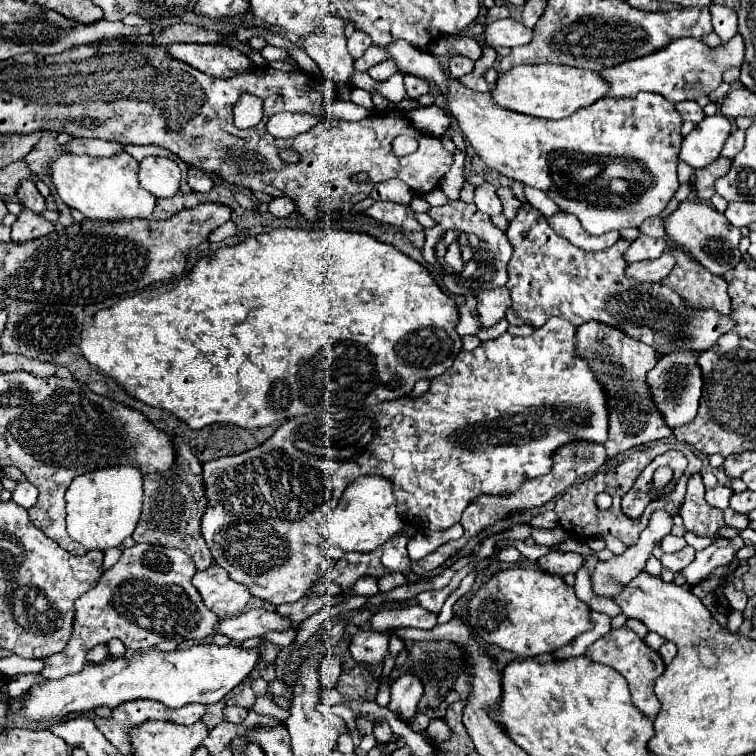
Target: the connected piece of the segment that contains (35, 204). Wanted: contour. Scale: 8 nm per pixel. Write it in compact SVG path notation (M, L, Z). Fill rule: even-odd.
M23 181L19 191L17 191L17 197L19 197L19 203L35 213L43 213L47 209L47 201L45 197L37 191L35 183L33 181Z

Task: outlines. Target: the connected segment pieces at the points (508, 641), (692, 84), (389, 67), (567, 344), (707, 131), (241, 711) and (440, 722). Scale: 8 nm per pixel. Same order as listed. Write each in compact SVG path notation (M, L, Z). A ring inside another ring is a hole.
M521 567L495 573L467 601L467 619L485 643L511 651L521 659L553 653L593 625L589 605L575 597L575 589L563 577Z
M739 35L717 47L709 47L695 37L681 37L679 41L671 41L667 49L659 49L659 53L651 53L647 57L603 69L601 75L611 83L611 91L607 93L607 97L635 97L635 93L639 91L651 91L675 103L681 103L685 99L697 101L701 95L709 95L721 85L721 77L725 71L743 65L743 53L743 37Z
M383 61L383 63L373 65L367 73L369 73L375 81L385 81L385 79L389 79L393 73L397 73L397 67L395 67L391 61Z
M551 317L543 327L535 329L535 333L529 337L515 337L511 333L505 333L499 339L483 341L473 351L461 351L457 355L455 363L451 365L451 369L447 369L443 375L433 379L429 391L417 399L401 397L399 401L385 401L385 403L379 403L379 405L367 407L367 409L345 409L345 411L327 413L327 415L313 415L313 413L299 415L299 417L287 419L275 431L275 435L269 441L265 441L263 445L259 445L257 449L205 463L203 477L205 477L205 495L209 497L209 505L207 505L207 511L201 519L201 533L203 533L203 539L207 541L207 547L213 553L215 563L221 565L233 581L245 585L251 591L251 595L265 599L273 605L293 603L293 601L299 601L307 593L309 585L313 585L317 579L321 579L331 569L331 561L325 559L325 555L321 551L321 535L319 535L317 527L325 521L329 511L335 509L345 487L351 481L355 481L357 477L379 475L379 477L389 479L393 483L393 495L397 497L397 513L405 525L411 525L417 531L443 531L443 529L449 529L451 525L455 525L457 521L461 521L463 509L473 499L477 499L481 495L501 495L501 493L515 491L525 481L549 473L551 465L553 465L555 449L559 449L561 445L567 445L571 441L605 443L607 441L607 421L609 421L609 397L607 397L605 385L595 377L593 369L583 361L579 351L575 351L575 329L577 327L571 325L569 321L563 321L559 317ZM395 457L399 457L401 463L395 465L393 463Z
M721 113L705 117L683 139L679 159L691 165L693 169L707 167L719 157L729 135L731 135L731 121L727 117L723 117Z
M225 707L223 713L225 713L225 719L231 723L243 723L243 719L247 717L245 707Z
M443 717L431 719L429 727L425 729L425 737L427 737L429 743L441 745L443 741L449 741L451 739L451 727L447 727L447 721Z

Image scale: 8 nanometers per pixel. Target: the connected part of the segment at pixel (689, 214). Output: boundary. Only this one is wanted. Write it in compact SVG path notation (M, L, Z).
M685 199L679 203L679 207L665 219L665 231L671 243L677 247L689 251L705 269L711 273L723 275L727 269L735 267L741 259L741 253L737 249L737 243L741 239L741 231L733 227L723 213L719 213L715 207L695 201L695 199Z

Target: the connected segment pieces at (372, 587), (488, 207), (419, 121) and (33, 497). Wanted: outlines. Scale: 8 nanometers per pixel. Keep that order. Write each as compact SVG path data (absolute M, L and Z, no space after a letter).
M361 577L361 579L355 583L353 591L355 591L357 595L375 595L375 593L379 591L377 579L375 579L375 577Z
M485 183L481 187L477 187L475 191L475 205L487 213L487 215L501 215L503 213L503 203L499 201L497 193L495 193L495 187L491 183Z
M429 105L429 107L419 107L415 111L409 113L411 125L423 133L423 135L433 135L433 137L441 137L449 125L449 117L447 113L437 107L437 105Z
M29 481L17 483L17 487L13 491L13 501L25 509L31 509L37 503L37 487L31 485Z

